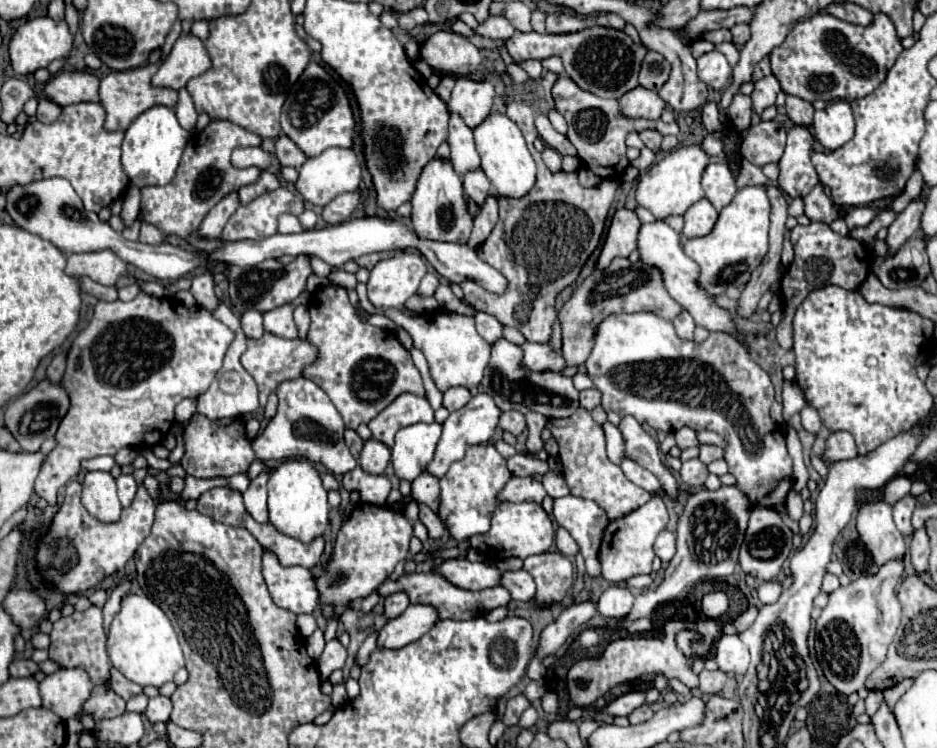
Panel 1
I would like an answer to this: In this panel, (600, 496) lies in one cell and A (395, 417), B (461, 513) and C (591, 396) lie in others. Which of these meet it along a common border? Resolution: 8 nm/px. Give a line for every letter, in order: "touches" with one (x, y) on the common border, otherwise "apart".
A: apart
B: apart
C: touches (585, 409)

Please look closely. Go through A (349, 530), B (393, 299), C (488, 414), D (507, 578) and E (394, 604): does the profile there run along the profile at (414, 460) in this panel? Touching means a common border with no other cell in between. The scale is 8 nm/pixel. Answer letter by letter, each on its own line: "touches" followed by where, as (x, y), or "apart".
A: apart
B: apart
C: touches (434, 450)
D: apart
E: apart

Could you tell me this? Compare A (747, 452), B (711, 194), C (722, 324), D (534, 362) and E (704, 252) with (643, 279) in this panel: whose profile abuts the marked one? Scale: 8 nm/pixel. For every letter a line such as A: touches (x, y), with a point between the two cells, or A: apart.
A: touches (621, 313)
B: apart
C: touches (662, 282)
D: touches (564, 359)
E: apart

